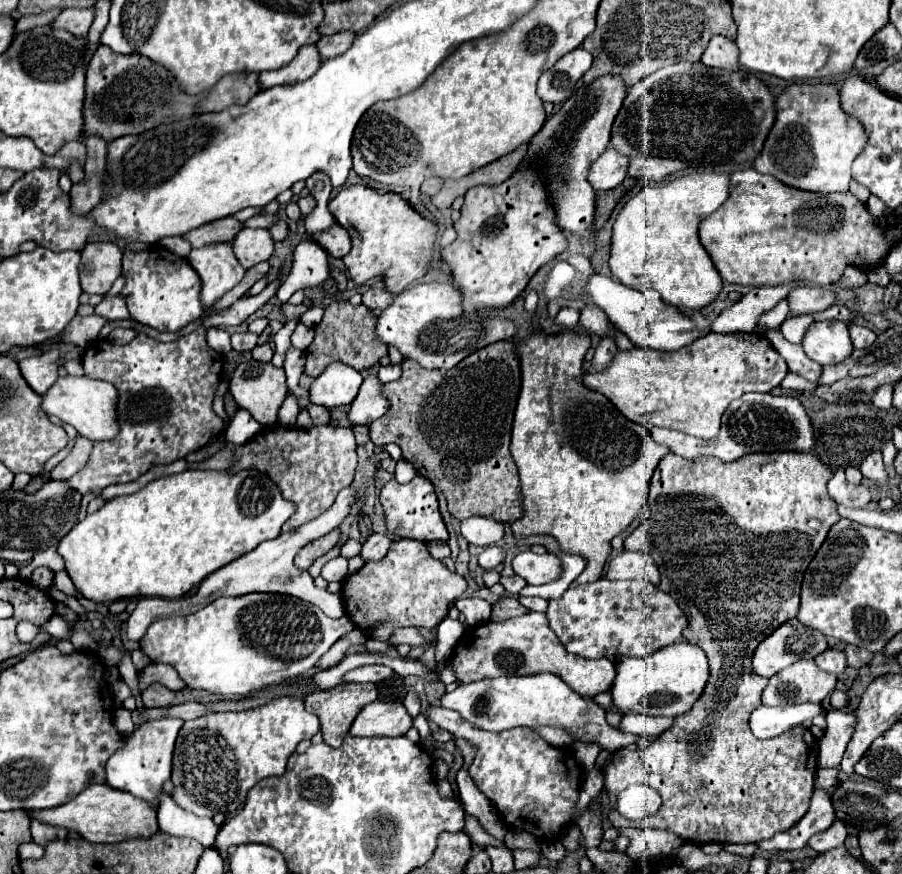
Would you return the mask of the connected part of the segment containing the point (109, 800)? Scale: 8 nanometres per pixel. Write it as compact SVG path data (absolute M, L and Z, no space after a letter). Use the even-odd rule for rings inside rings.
M90 784L70 802L48 810L32 810L30 816L50 826L74 830L88 842L122 842L132 836L152 836L158 832L156 810L152 806L148 806L144 800L138 800L136 796L130 796L128 792L114 790L106 784Z

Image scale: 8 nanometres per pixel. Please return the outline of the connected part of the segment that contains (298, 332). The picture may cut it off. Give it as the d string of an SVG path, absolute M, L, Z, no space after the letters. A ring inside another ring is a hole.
M298 324L294 334L292 334L292 346L298 350L306 350L312 340L314 340L314 330L304 326L304 324Z

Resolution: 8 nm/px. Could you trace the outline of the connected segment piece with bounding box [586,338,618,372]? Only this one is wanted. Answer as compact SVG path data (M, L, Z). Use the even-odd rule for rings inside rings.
M602 338L602 342L598 344L598 348L594 352L592 362L586 368L586 372L602 372L612 362L616 352L618 352L618 348L616 348L614 340L612 338Z

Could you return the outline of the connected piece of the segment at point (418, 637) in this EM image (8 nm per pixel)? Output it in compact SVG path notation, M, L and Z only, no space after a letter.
M398 628L390 638L390 644L408 644L408 646L428 646L436 642L434 630L426 628Z

